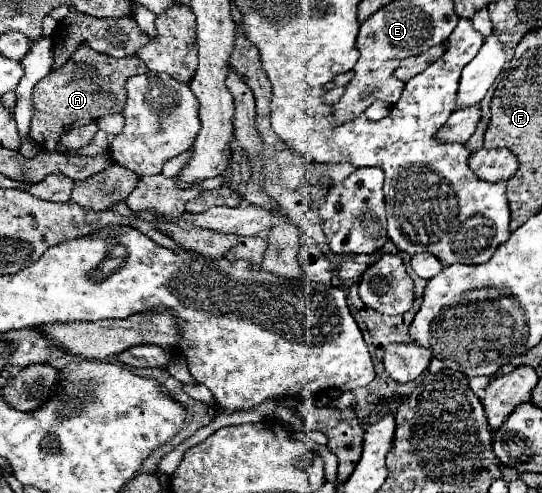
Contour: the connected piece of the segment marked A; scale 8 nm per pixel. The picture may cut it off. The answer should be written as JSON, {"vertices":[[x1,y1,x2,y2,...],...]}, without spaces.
{"vertices":[[82,46,60,70,52,70,34,86,30,138,42,150,52,150,66,130,90,124,106,114,122,112,126,104,126,80,146,72,148,68,138,56,112,58,94,52,90,46]]}

